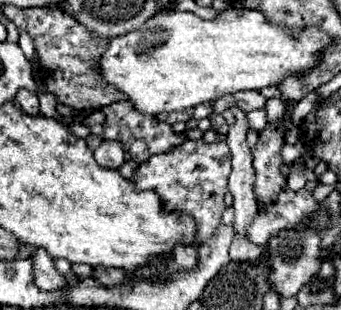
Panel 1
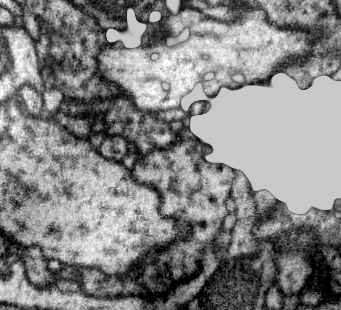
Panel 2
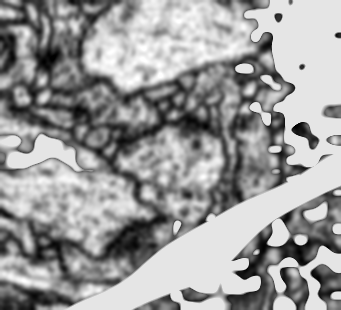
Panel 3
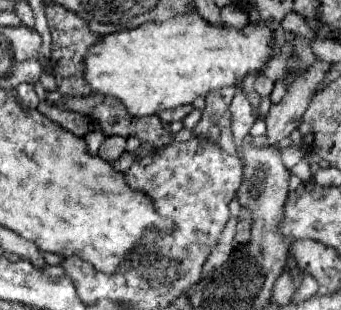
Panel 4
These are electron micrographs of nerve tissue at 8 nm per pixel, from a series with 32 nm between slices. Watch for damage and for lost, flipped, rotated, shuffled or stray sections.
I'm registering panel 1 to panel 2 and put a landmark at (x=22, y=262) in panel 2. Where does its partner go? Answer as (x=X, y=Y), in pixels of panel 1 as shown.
(x=26, y=262)

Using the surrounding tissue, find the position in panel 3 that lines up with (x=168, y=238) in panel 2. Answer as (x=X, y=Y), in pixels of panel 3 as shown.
(x=148, y=225)

